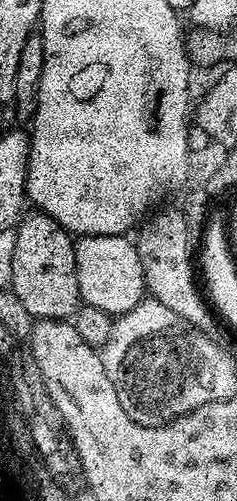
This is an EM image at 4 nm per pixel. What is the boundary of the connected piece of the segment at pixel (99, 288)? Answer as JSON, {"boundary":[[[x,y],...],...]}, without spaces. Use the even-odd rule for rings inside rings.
{"boundary":[[[83,235],[75,242],[76,281],[80,285],[82,303],[102,309],[110,316],[117,317],[136,309],[136,305],[147,298],[146,270],[140,261],[138,244],[126,235]]]}

